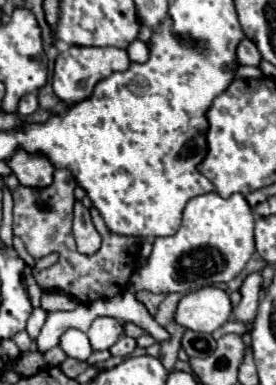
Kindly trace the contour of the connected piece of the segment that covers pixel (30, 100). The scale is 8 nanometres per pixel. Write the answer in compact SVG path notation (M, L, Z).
M30 93L30 95L26 95L26 97L20 99L20 107L18 107L20 117L32 115L36 109L38 109L38 95L36 93Z

